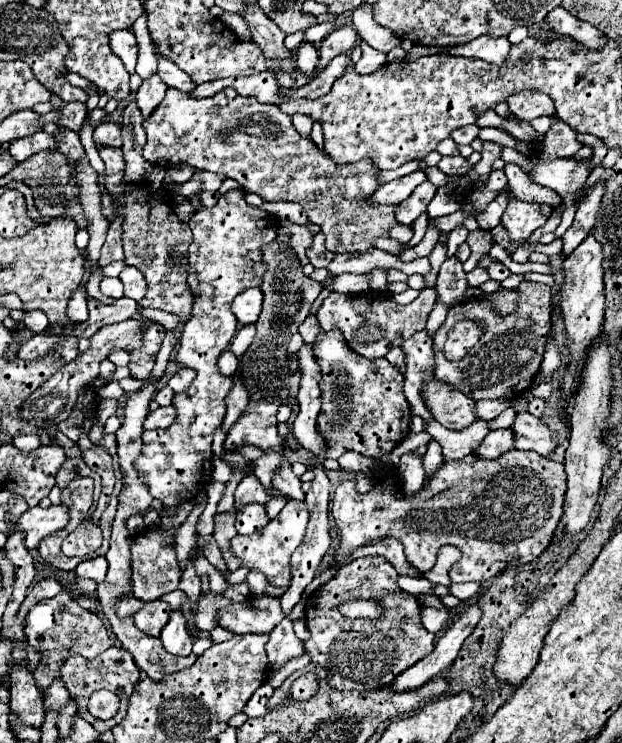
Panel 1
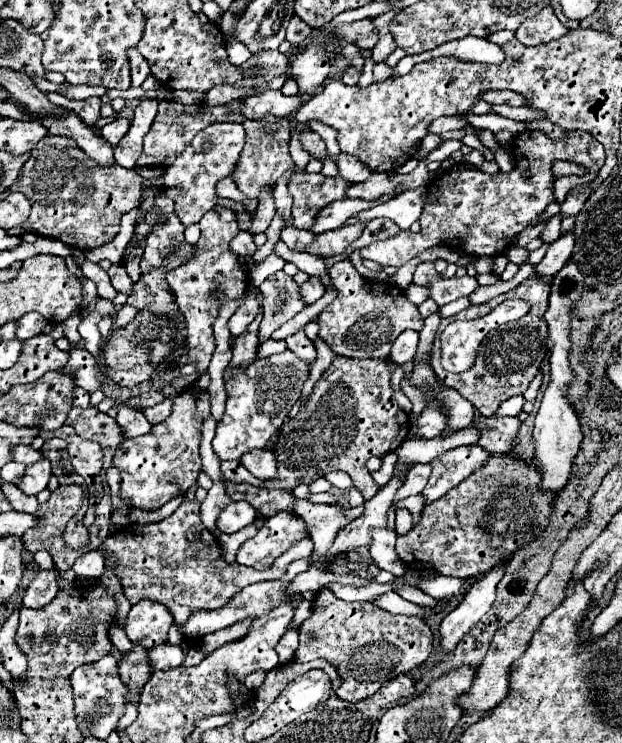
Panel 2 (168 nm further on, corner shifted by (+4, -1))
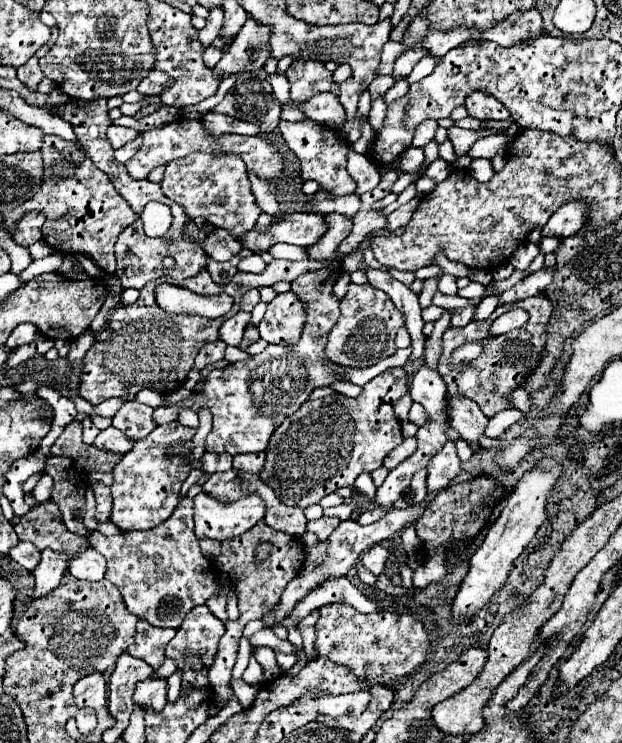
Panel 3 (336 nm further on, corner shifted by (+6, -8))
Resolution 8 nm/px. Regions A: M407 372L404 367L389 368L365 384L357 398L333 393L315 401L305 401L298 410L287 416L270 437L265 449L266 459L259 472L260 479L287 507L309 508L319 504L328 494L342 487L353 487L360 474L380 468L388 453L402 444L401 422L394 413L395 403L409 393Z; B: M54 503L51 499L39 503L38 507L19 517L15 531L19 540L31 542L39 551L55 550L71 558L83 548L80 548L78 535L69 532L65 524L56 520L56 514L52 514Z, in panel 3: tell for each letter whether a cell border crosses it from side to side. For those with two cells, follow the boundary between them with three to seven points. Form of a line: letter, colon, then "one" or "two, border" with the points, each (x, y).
A: one
B: one

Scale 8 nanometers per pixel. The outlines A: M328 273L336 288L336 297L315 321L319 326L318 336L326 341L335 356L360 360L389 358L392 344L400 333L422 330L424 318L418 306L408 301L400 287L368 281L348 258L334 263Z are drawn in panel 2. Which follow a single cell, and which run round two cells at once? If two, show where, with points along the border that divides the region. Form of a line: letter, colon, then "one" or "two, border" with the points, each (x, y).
A: one

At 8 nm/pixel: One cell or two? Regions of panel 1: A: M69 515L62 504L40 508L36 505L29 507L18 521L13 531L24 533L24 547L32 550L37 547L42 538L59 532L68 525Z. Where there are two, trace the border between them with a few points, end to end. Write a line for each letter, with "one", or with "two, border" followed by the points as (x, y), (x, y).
A: one

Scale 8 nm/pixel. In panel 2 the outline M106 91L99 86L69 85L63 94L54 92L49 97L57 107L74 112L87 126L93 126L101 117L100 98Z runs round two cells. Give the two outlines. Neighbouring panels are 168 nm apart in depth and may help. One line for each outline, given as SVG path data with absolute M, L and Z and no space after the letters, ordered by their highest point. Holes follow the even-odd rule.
M69 85L63 95L73 100L83 100L89 98L101 98L105 95L107 89L102 89L99 86Z
M55 92L50 94L49 97L54 105L74 112L87 126L93 126L101 117L100 98L73 100L72 98L66 97L66 95L60 95Z

